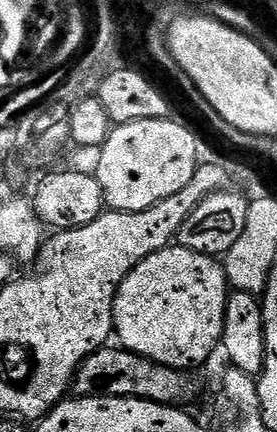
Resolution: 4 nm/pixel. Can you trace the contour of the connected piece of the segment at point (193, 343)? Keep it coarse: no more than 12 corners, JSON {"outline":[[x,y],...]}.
{"outline":[[151,253],[118,285],[124,350],[193,369],[231,287],[214,256]]}

